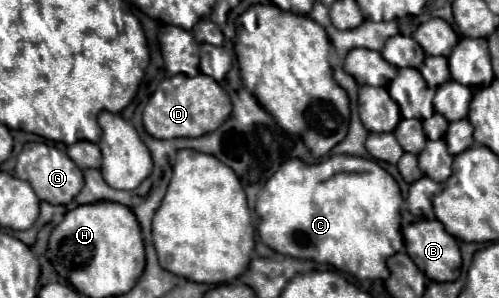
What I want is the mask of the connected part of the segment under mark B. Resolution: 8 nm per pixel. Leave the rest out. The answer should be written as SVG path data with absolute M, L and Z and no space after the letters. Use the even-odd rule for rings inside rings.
M438 220L412 222L410 226L406 226L402 230L402 236L404 236L404 244L408 255L418 269L425 276L428 276L430 280L434 280L434 282L450 282L450 280L456 280L460 276L462 258L460 258L458 240L454 236L446 234L442 222L438 222Z

